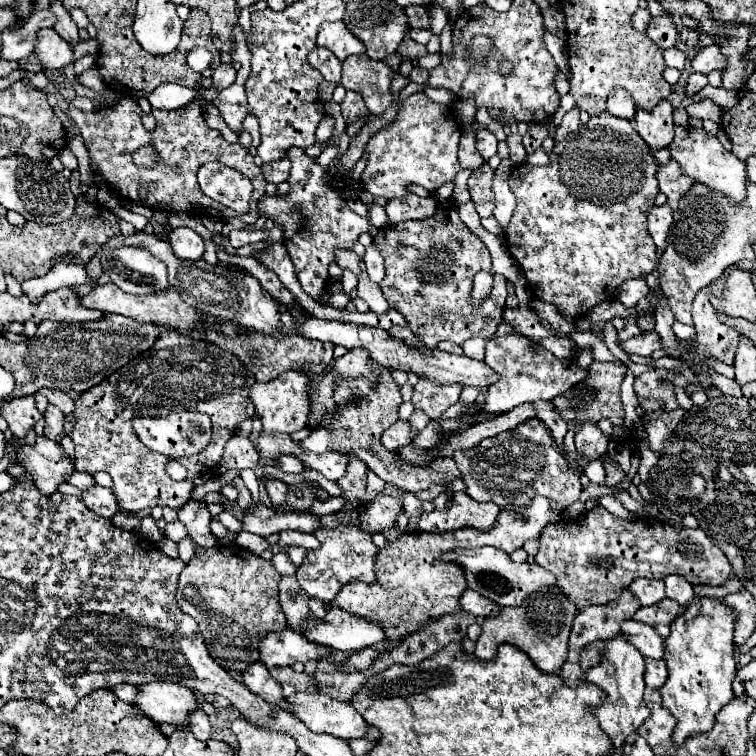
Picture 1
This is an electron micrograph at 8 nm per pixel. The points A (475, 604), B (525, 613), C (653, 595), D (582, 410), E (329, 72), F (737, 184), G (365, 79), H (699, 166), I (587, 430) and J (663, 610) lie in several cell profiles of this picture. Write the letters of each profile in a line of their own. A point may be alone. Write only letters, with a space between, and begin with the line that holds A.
A
B
C
D
E
F H
G
I
J

